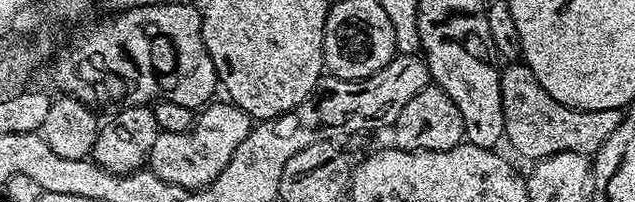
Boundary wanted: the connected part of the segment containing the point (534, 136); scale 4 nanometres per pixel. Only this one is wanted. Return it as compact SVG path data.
M507 64L500 73L500 102L503 105L506 141L519 154L538 160L557 152L594 155L617 128L618 110L575 110L561 104L541 88L537 76L526 64Z

